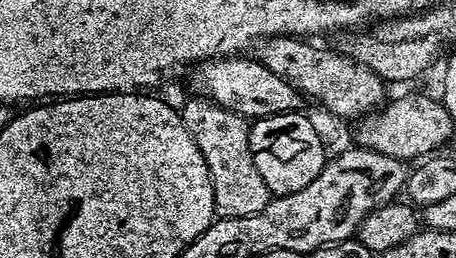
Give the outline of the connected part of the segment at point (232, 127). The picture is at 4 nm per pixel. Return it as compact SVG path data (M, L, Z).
M189 96L179 113L187 132L191 132L195 144L199 144L203 160L207 160L215 196L216 217L255 216L255 212L263 212L271 195L267 184L263 184L263 176L255 172L255 160L251 160L250 123L245 115L236 114L235 111L200 96Z

